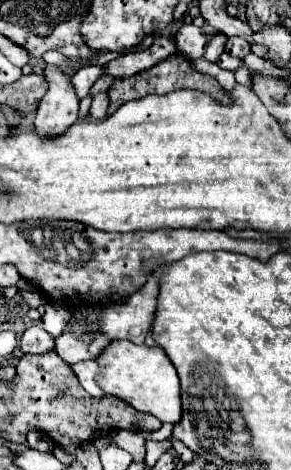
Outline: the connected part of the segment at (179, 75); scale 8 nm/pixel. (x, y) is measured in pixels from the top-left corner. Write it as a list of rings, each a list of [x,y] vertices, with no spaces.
[[[174,53],[170,55],[168,59],[160,61],[158,65],[146,69],[146,71],[140,71],[138,75],[132,75],[128,79],[114,79],[114,83],[110,85],[108,89],[108,97],[110,97],[110,107],[108,107],[108,117],[124,103],[128,101],[134,101],[134,99],[142,99],[146,95],[166,95],[166,93],[172,93],[172,91],[180,91],[180,89],[196,89],[196,91],[202,91],[202,93],[208,93],[210,97],[214,97],[218,103],[222,105],[232,105],[232,97],[220,87],[220,83],[210,77],[210,75],[204,75],[200,71],[196,71],[192,67],[192,61],[186,59],[184,55],[180,53]]]

